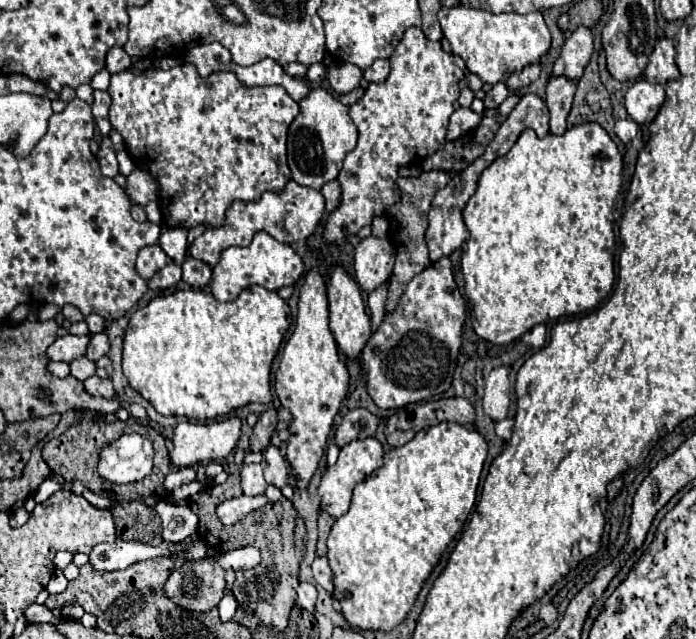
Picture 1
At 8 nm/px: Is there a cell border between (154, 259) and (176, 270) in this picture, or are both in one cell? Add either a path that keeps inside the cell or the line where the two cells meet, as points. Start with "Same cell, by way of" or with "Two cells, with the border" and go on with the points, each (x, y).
Two cells, with the border (147, 282), (160, 269), (162, 269), (163, 266), (166, 266), (171, 260)

